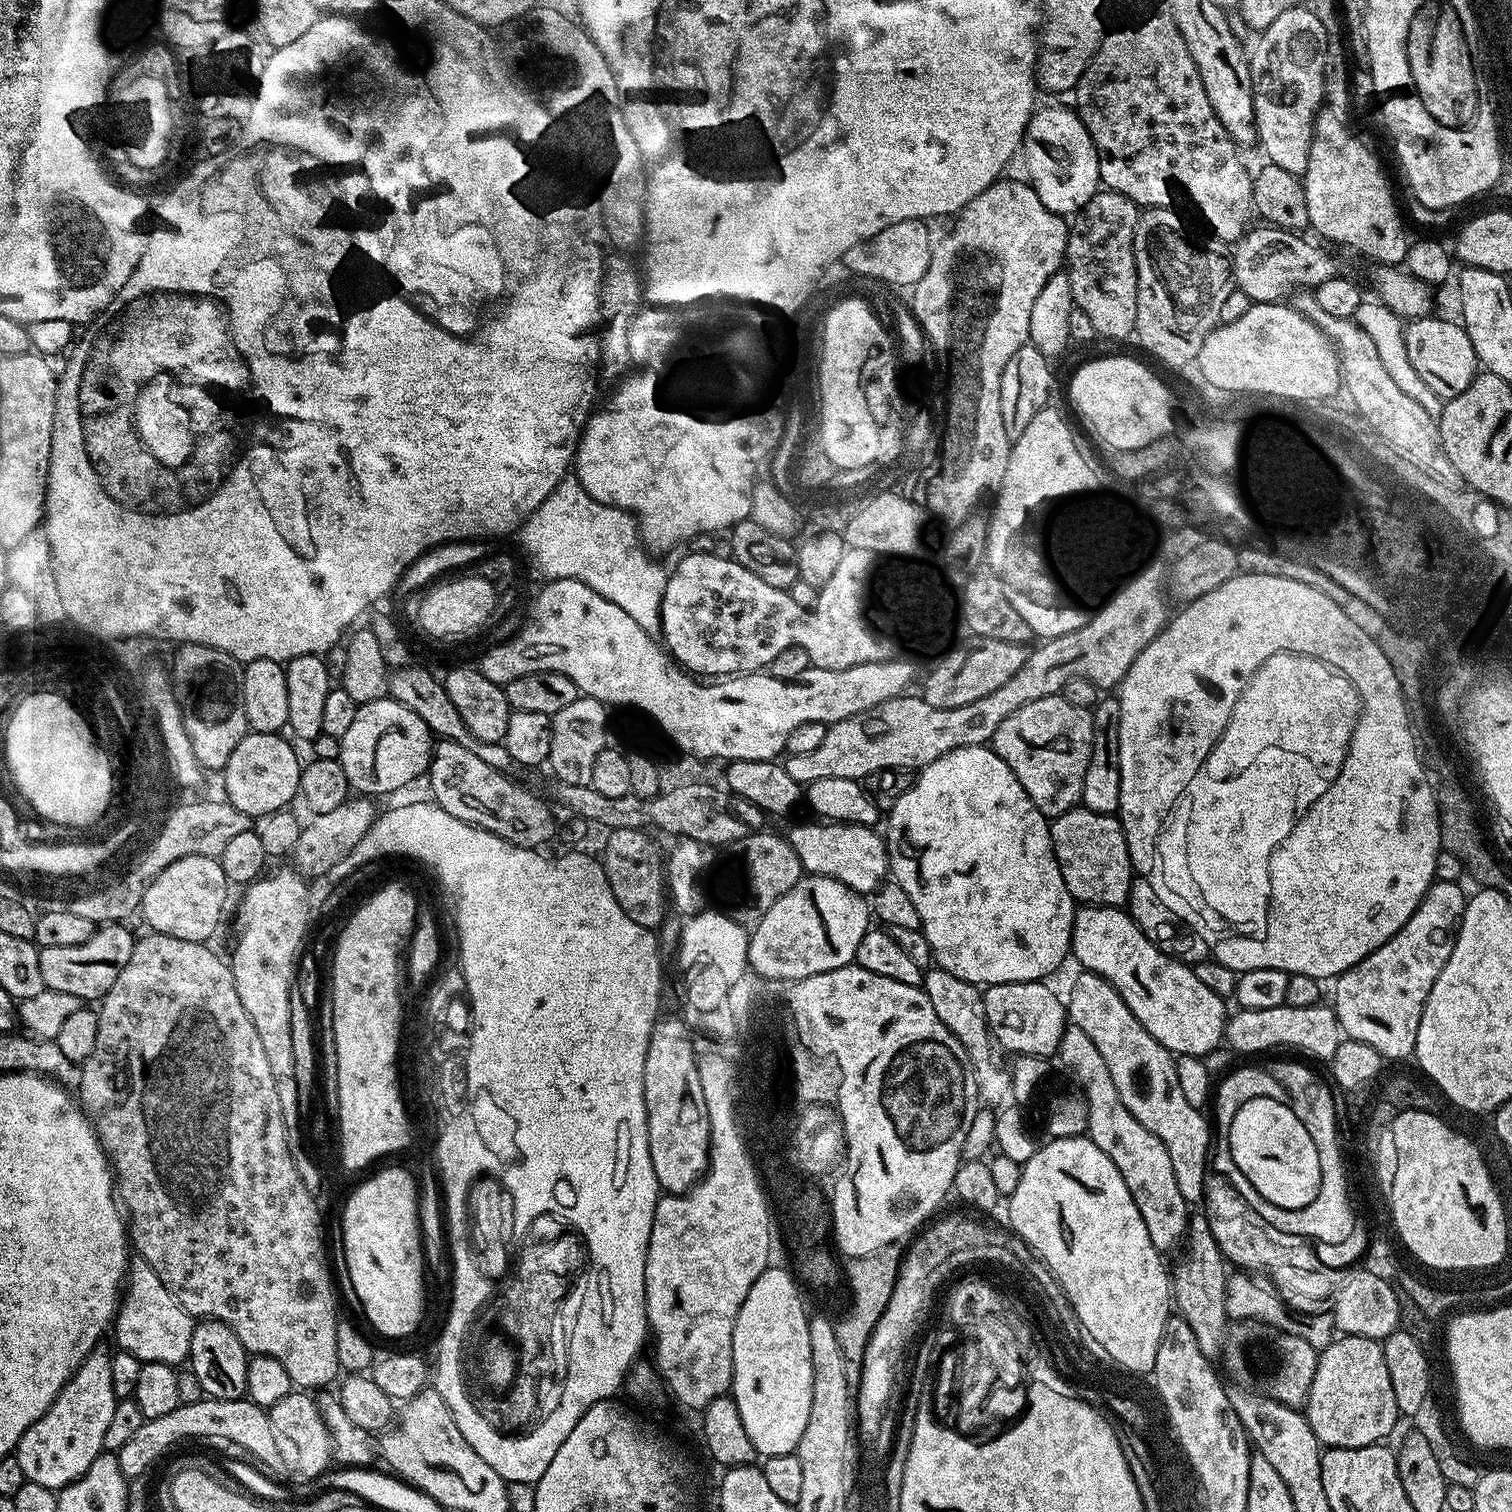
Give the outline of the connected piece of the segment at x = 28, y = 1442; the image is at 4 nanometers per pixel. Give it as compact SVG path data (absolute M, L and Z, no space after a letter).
M97 1350L89 1354L66 1382L58 1398L54 1398L50 1410L42 1414L42 1418L38 1418L26 1434L22 1434L14 1455L18 1466L22 1466L27 1483L53 1490L65 1488L82 1478L82 1474L90 1470L90 1462L94 1462L94 1458L104 1451L106 1429L110 1426L110 1418L114 1418L114 1406L118 1399L110 1382L111 1361L107 1351Z

